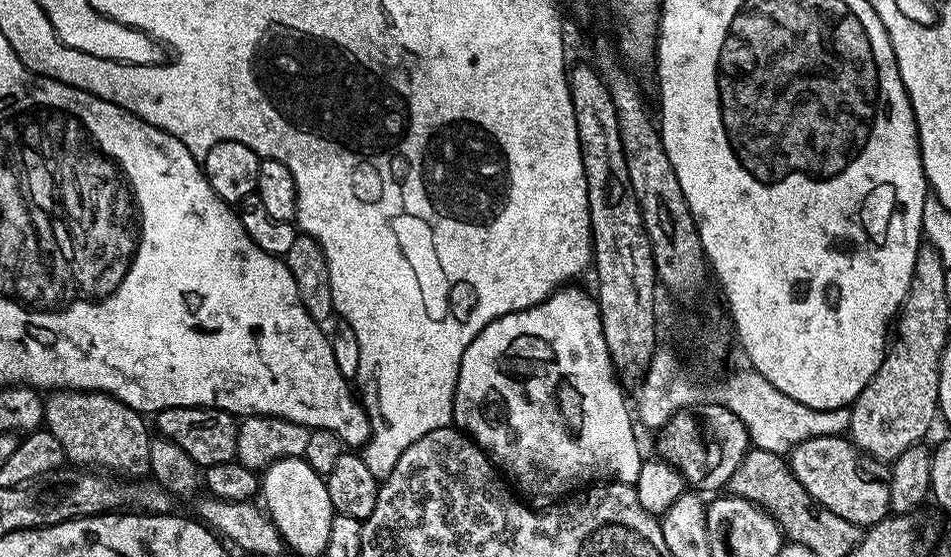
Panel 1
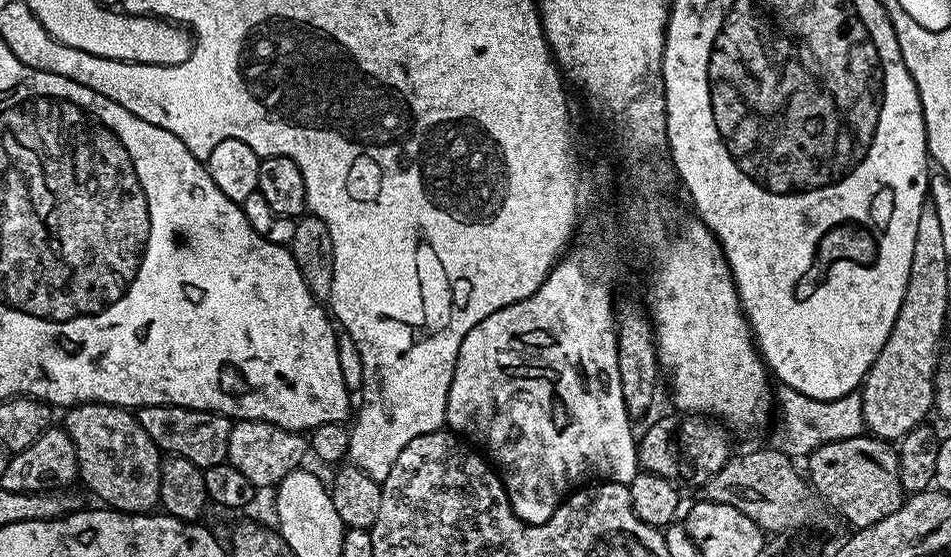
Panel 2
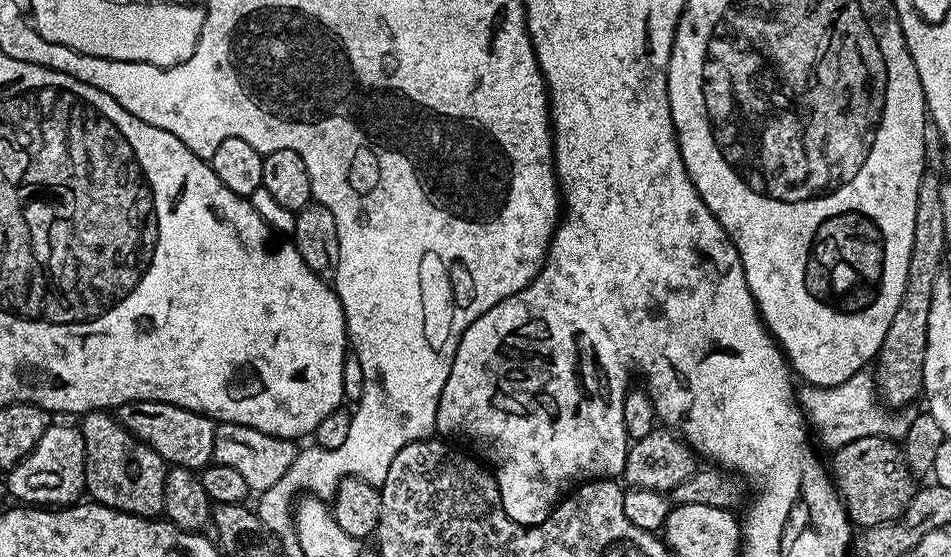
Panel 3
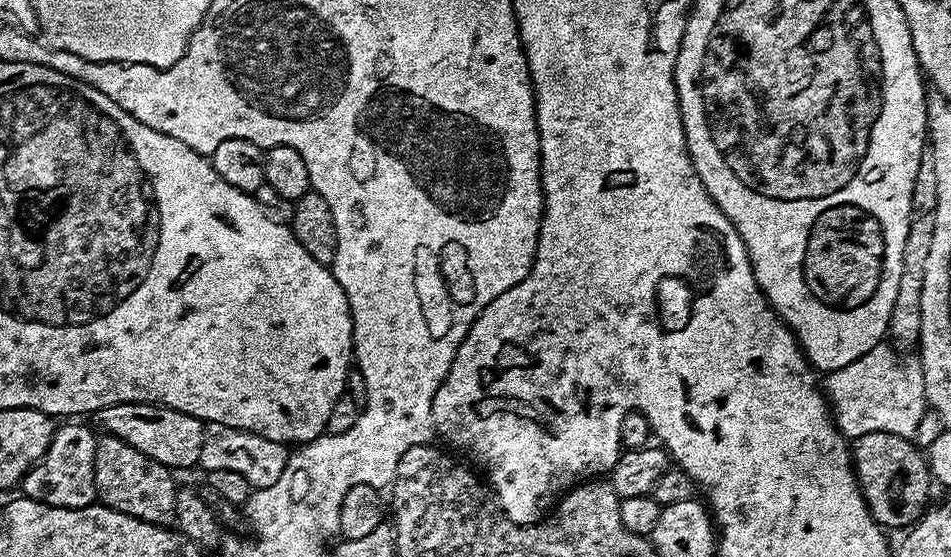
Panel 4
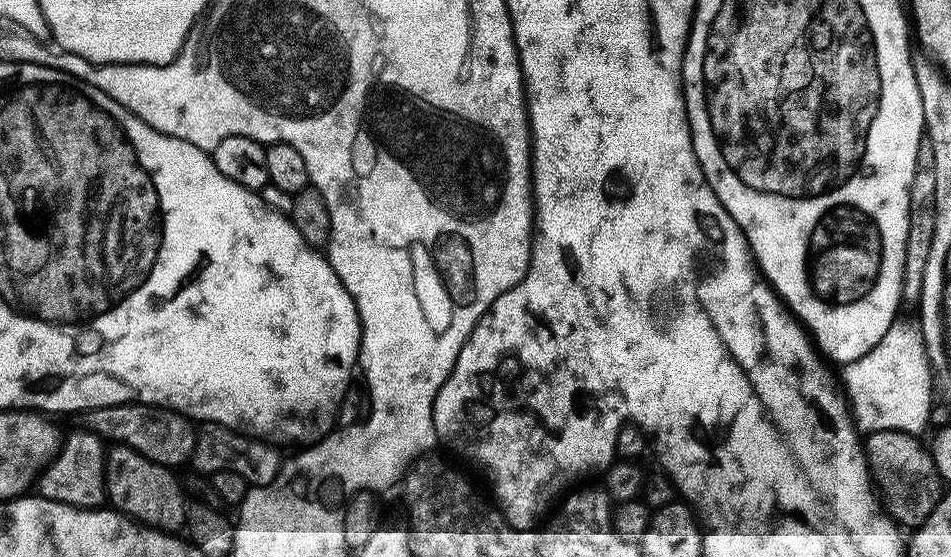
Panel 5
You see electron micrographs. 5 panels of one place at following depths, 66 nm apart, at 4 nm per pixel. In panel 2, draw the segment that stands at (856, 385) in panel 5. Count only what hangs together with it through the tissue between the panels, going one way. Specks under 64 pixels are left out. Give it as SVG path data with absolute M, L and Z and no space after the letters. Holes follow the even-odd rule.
M777 387L774 392L774 408L780 411L780 425L776 428L775 447L793 458L806 458L818 446L854 438L865 431L864 415L860 409L860 397L853 394L837 400L815 400L798 394L793 388Z

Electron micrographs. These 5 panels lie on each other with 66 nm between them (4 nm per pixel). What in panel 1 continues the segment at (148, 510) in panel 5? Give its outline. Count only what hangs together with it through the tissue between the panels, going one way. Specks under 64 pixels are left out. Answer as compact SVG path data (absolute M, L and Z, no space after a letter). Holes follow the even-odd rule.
M56 390L44 402L43 427L62 442L65 457L81 469L103 470L120 478L149 475L152 440L144 420L126 402L104 392Z

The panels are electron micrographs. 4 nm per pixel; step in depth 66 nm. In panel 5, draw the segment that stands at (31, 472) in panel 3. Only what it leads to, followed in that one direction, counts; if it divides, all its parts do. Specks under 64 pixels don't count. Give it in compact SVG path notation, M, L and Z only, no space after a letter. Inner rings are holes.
M87 430L72 432L63 437L60 453L41 473L39 495L45 500L57 500L75 508L98 508L106 500L106 444Z

